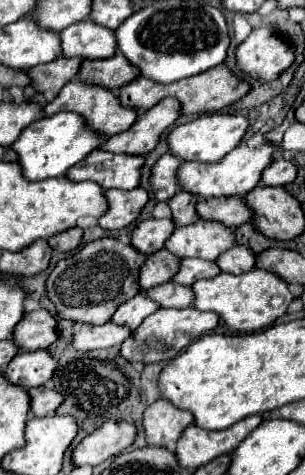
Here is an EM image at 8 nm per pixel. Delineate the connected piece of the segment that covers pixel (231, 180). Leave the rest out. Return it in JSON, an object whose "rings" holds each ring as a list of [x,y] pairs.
{"rings":[[[245,142],[239,144],[239,148],[231,150],[223,160],[215,164],[201,164],[201,162],[185,162],[179,168],[179,184],[185,192],[191,192],[199,198],[211,198],[211,196],[245,196],[251,192],[257,182],[261,180],[261,172],[271,164],[275,152],[283,152],[283,146],[275,146],[271,142],[265,142],[257,148],[249,148]]]}

